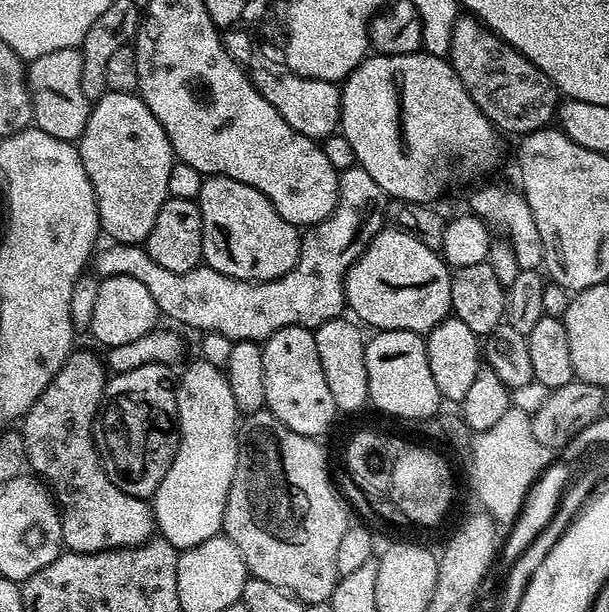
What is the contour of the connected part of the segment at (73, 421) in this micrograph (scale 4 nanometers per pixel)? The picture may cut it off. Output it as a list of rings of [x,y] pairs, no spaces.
[[[74,350],[23,420],[25,457],[28,466],[38,471],[36,474],[55,496],[61,513],[62,544],[68,550],[83,553],[137,547],[155,531],[152,506],[123,493],[109,480],[93,444],[93,422],[97,420],[107,382],[105,371],[102,356],[100,359],[89,351]]]

